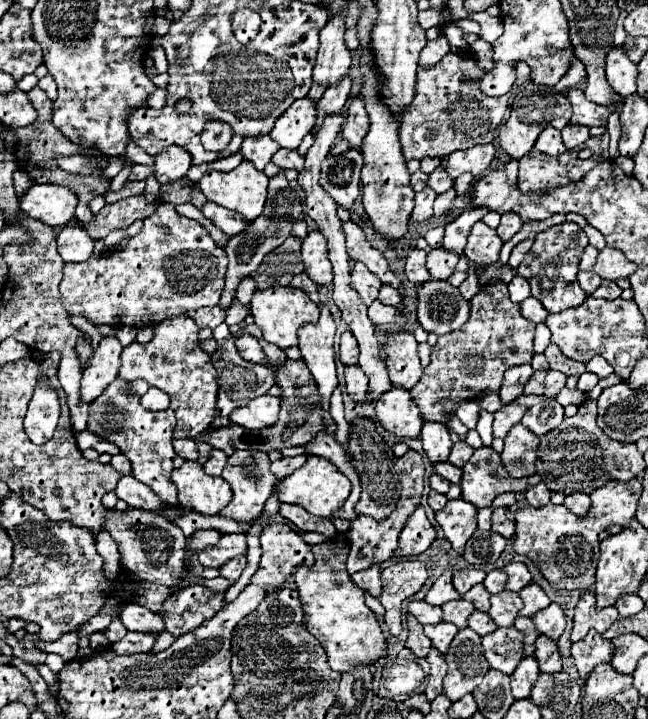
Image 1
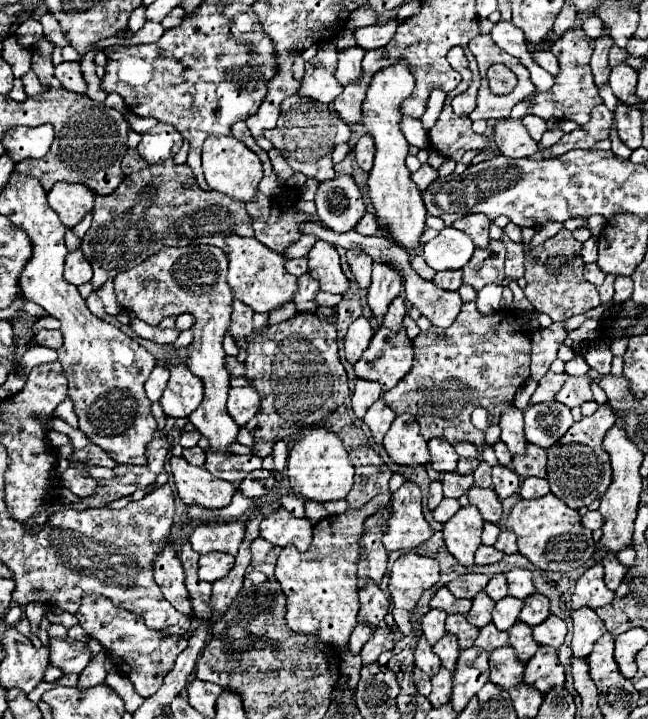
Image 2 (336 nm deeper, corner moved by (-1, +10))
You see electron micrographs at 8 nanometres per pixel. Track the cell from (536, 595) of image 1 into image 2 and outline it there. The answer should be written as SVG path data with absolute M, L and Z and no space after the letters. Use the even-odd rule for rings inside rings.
M532 593L530 597L524 599L524 609L520 611L520 621L534 627L534 625L542 623L548 615L550 615L550 603L544 595Z

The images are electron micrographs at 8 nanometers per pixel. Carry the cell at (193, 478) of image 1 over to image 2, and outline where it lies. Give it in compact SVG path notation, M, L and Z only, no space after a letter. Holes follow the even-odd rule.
M172 457L170 471L174 475L176 491L186 505L188 501L196 501L198 505L220 509L232 501L236 491L234 483L214 477L204 467L192 467L184 457Z

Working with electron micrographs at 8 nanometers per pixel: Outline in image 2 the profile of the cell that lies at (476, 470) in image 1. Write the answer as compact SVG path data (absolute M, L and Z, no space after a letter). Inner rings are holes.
M472 485L472 489L468 491L468 497L470 497L470 503L480 509L484 521L498 523L498 519L502 517L502 505L492 487Z

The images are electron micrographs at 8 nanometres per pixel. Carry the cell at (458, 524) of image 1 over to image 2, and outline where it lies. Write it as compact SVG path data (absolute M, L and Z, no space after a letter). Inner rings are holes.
M474 505L462 507L452 521L444 523L444 541L448 551L462 563L462 565L474 565L474 553L480 547L480 535L482 535L484 519L480 511Z

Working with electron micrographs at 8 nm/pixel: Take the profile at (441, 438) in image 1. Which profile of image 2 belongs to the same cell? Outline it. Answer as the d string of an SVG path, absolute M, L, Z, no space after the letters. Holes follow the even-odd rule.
M442 437L430 439L430 441L428 441L428 449L430 449L432 469L436 469L436 471L440 471L440 473L456 471L458 455L456 455L454 447L452 447L446 439L442 439Z

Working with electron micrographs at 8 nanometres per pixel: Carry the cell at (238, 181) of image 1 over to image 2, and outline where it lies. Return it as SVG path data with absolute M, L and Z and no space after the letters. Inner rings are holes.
M232 135L208 137L208 141L204 141L202 167L210 189L220 191L236 201L254 201L258 193L258 183L262 179L262 163L254 151L250 151L244 143L240 143Z

